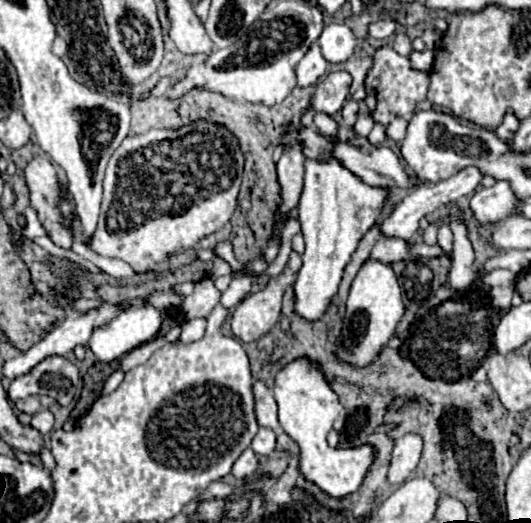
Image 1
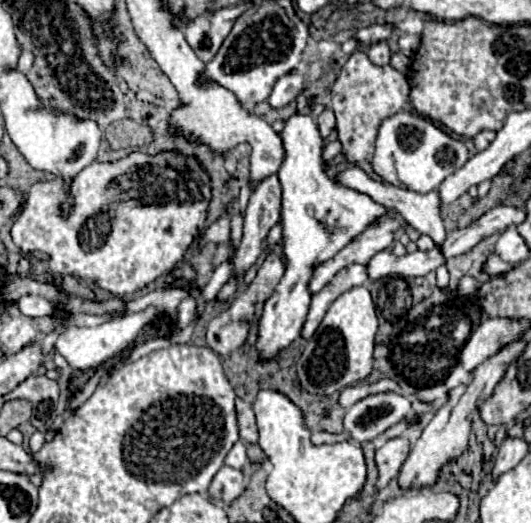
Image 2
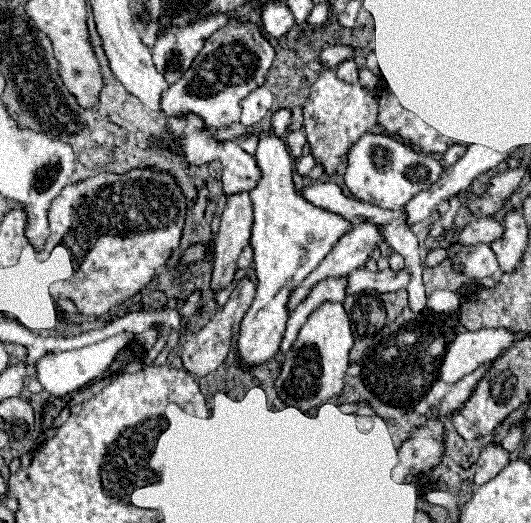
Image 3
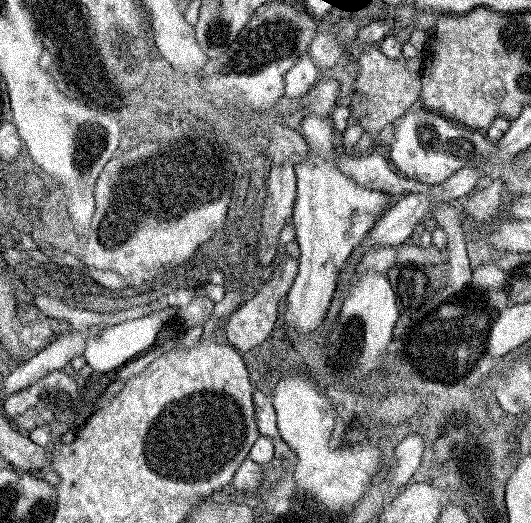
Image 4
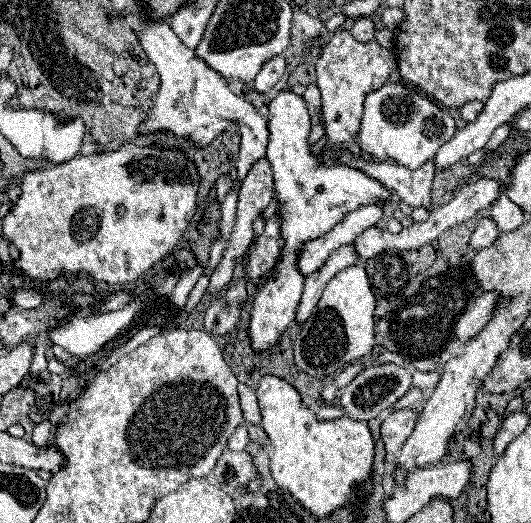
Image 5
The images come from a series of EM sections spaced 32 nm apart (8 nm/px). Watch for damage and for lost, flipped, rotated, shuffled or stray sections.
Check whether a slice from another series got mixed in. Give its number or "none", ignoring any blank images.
none

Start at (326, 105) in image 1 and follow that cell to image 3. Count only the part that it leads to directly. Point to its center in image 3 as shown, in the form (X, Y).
(281, 120)

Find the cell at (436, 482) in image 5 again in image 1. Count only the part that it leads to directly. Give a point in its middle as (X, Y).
(414, 504)

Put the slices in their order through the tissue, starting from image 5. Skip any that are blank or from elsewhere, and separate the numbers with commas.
5, 2, 3, 4, 1

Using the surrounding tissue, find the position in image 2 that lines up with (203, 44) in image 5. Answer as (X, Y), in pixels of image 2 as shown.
(219, 60)

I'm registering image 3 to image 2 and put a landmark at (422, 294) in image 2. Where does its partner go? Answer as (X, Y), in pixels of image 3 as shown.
(397, 310)

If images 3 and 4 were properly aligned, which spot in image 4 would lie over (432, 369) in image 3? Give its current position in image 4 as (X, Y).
(477, 343)

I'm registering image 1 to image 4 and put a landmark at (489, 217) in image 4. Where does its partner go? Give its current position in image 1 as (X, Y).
(496, 214)

